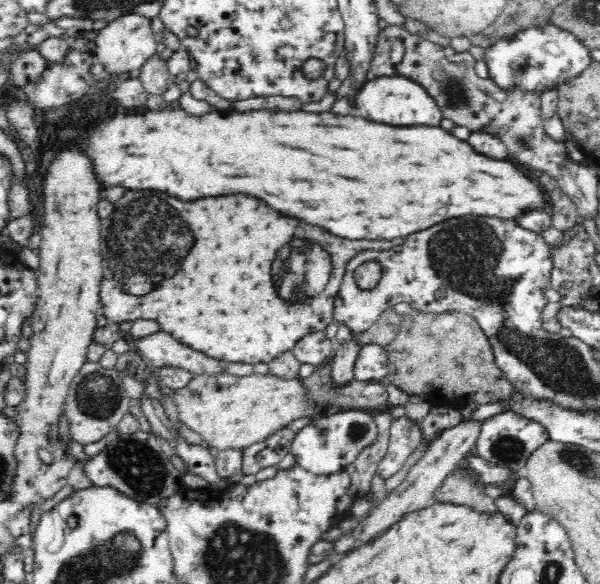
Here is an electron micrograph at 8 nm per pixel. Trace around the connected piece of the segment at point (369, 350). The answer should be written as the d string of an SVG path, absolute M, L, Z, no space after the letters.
M379 343L362 346L355 363L354 377L361 381L382 380L390 372L390 356L387 347Z

